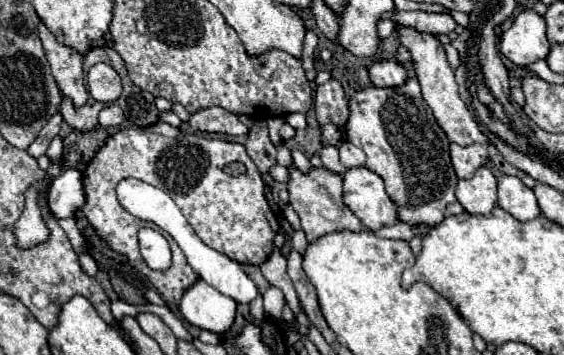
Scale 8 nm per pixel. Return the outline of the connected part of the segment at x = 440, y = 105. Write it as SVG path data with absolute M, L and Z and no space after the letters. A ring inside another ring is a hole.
M399 26L395 36L397 36L397 44L405 46L409 50L411 60L415 64L415 72L417 72L419 84L421 84L421 90L423 90L423 98L431 106L431 110L433 110L439 126L445 130L447 138L451 142L463 144L463 146L469 146L469 144L475 144L475 142L489 144L489 138L479 130L479 124L473 120L471 112L465 108L463 100L459 98L457 82L455 82L453 70L451 70L451 66L447 62L445 48L443 48L441 40L435 34L419 32L415 28L405 28L405 26Z

